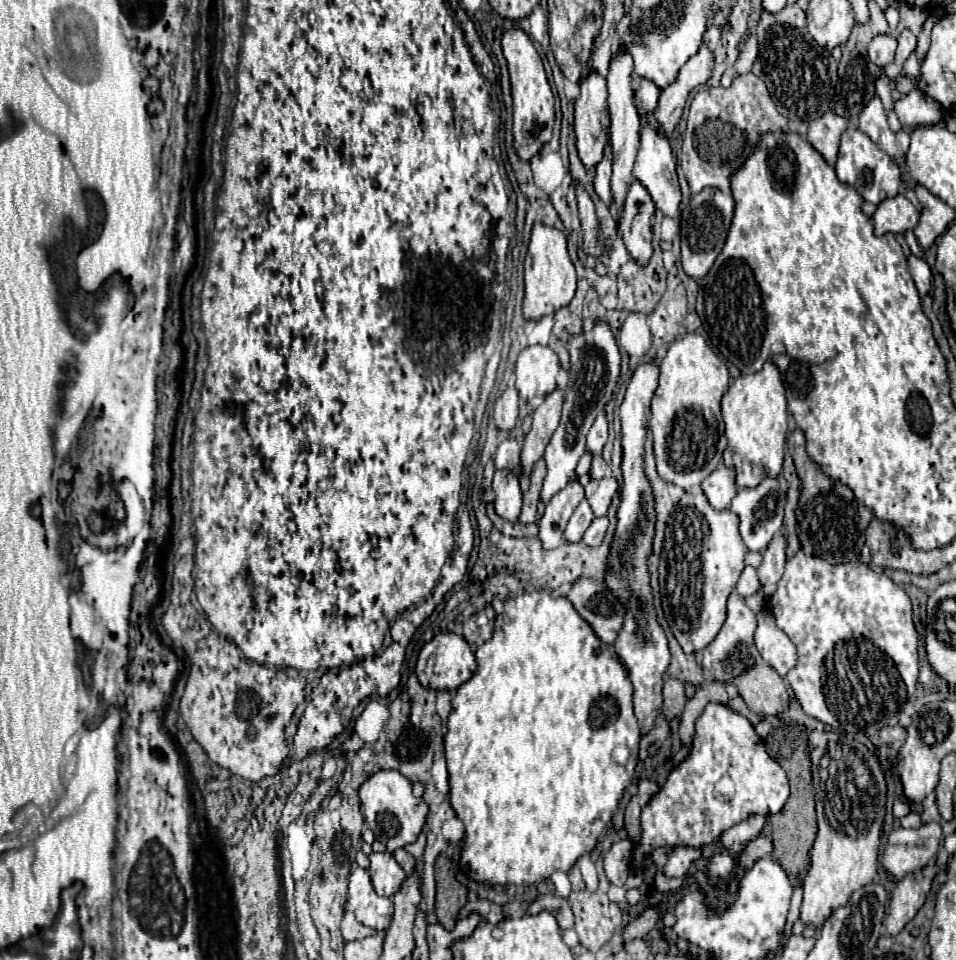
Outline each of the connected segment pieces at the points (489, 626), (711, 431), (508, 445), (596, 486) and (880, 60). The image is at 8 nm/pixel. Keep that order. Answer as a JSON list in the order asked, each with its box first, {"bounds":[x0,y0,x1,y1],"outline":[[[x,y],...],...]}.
[{"bounds":[463,607,495,645],"outline":[[[491,607],[473,613],[463,623],[463,637],[469,645],[483,645],[493,635],[493,623],[495,623],[495,611]]]},{"bounds":[649,333,729,489],"outline":[[[687,333],[671,343],[659,367],[659,385],[651,401],[649,429],[653,433],[653,449],[657,471],[663,481],[681,489],[693,489],[709,477],[721,463],[727,447],[723,435],[721,397],[729,387],[729,371],[725,363],[707,347],[697,333]]]},{"bounds":[495,439,521,469],"outline":[[[505,439],[495,451],[495,469],[515,469],[519,465],[521,443],[515,439]]]},{"bounds":[585,475,619,517],"outline":[[[611,475],[597,479],[597,481],[589,481],[585,485],[585,499],[589,501],[595,517],[607,515],[607,509],[611,505],[611,499],[615,497],[617,489],[619,489],[619,485]]]},{"bounds":[869,35,897,65],"outline":[[[877,35],[869,43],[869,57],[877,65],[889,65],[897,49],[897,39],[893,35]]]}]

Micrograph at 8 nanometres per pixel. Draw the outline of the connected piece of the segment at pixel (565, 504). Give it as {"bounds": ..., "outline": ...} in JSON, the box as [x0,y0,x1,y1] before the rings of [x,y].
{"bounds":[537,481,583,549],"outline":[[[579,481],[569,483],[565,489],[553,495],[553,499],[547,503],[543,517],[539,519],[539,533],[537,539],[541,541],[543,549],[553,549],[561,543],[563,529],[575,511],[575,507],[583,499],[583,487]]]}

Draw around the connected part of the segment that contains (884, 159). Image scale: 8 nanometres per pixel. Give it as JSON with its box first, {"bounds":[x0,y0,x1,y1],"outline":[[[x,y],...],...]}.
{"bounds":[835,127,899,203],"outline":[[[851,127],[845,131],[845,135],[841,135],[841,147],[839,147],[839,159],[835,165],[837,177],[841,179],[841,183],[851,185],[865,201],[871,203],[881,203],[883,199],[895,197],[899,193],[899,167],[897,163],[885,153],[881,151],[863,131]]]}

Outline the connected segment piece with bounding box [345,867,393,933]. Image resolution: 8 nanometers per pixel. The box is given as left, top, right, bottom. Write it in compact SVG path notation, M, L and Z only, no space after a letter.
M353 869L348 879L348 895L345 910L353 911L357 921L379 933L387 931L393 919L393 903L389 897L375 893L367 869Z

